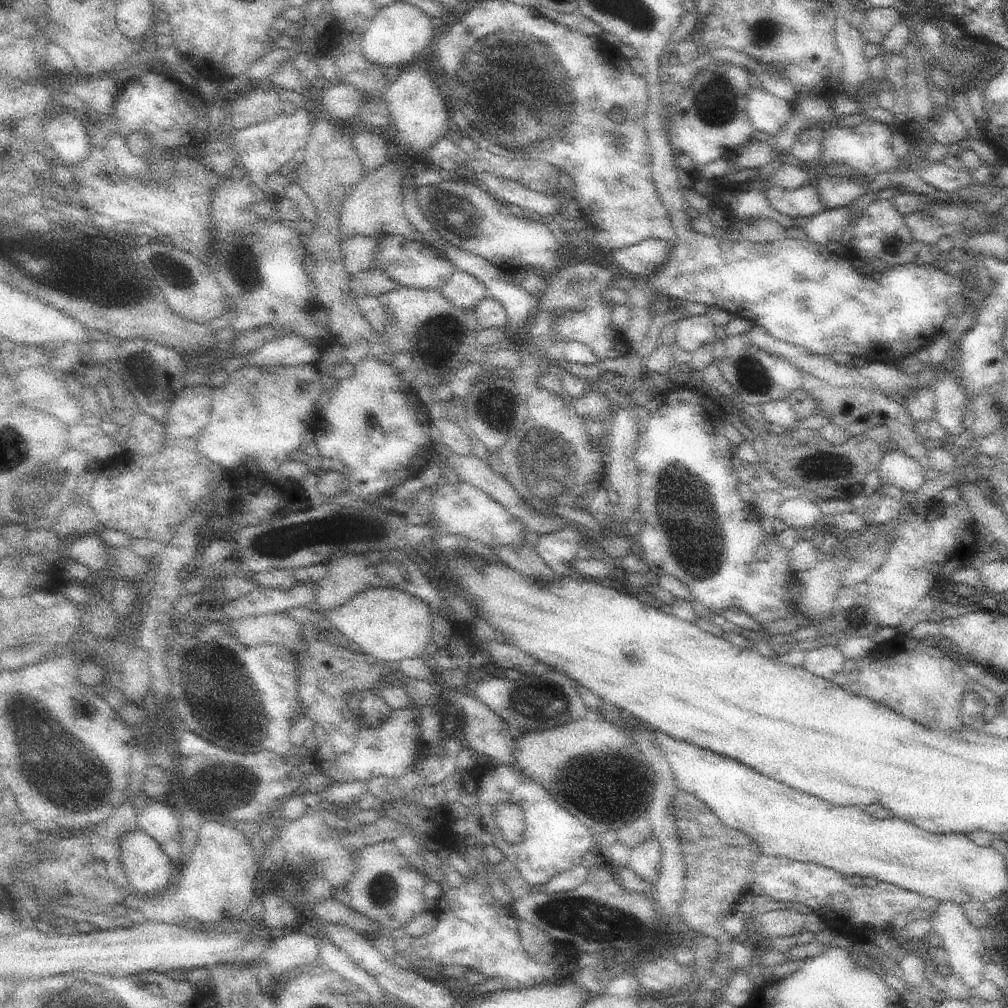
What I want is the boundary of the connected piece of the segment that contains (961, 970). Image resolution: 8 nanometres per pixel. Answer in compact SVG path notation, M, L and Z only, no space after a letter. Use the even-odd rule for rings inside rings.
M942 901L936 908L934 918L930 921L933 930L941 938L941 947L947 952L947 962L953 974L960 978L966 986L978 986L984 978L986 962L982 954L984 954L985 946L979 930L970 922L962 905L952 901Z

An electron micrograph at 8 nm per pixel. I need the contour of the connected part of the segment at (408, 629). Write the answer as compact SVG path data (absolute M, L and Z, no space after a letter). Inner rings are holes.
M368 588L356 594L352 600L336 606L326 613L327 625L335 637L346 644L355 643L364 653L386 661L402 662L405 658L420 658L426 654L430 642L434 642L433 613L416 595L393 588Z

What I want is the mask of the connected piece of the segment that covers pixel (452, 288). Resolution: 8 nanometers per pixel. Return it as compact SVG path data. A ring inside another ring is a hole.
M462 269L454 271L441 291L446 296L446 300L450 300L452 304L456 305L456 308L463 311L476 308L489 295L485 284Z

